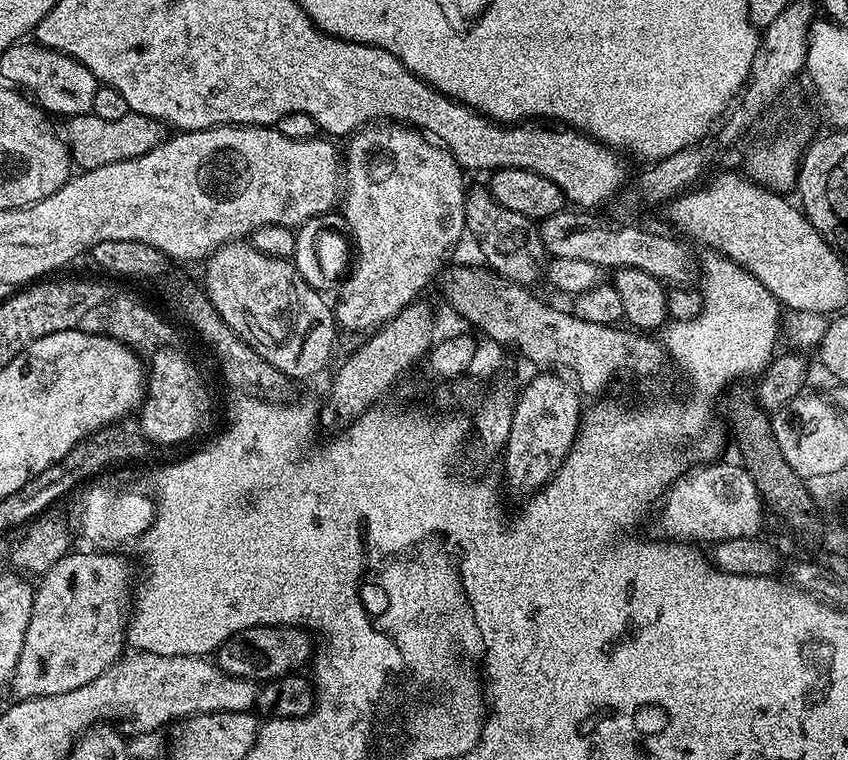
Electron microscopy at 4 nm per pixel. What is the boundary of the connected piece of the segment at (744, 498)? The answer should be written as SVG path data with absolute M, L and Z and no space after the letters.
M704 462L689 467L663 493L659 501L661 537L672 542L700 542L696 540L733 540L759 537L764 528L766 505L757 486L743 467L732 464Z

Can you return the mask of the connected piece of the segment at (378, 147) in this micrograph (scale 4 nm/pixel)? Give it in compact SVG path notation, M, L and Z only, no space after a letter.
M384 126L384 128L380 132L380 144L352 144L349 146L348 149L343 149L342 152L342 180L346 187L343 189L342 192L342 208L344 204L344 220L348 223L347 231L350 233L350 240L351 243L354 245L354 263L351 265L350 268L350 275L339 285L338 291L340 291L340 301L334 304L334 313L335 313L335 323L339 325L342 329L349 328L352 332L364 332L367 333L369 330L375 330L380 327L382 324L387 324L388 321L394 319L399 312L401 312L404 307L413 300L417 299L421 295L420 291L423 290L424 287L427 286L428 283L433 283L434 277L441 271L442 265L445 263L444 255L447 254L448 251L451 250L452 247L455 246L456 243L460 240L460 235L465 235L466 227L465 227L465 220L464 220L464 202L465 202L465 195L466 195L466 185L464 186L464 176L466 176L465 169L461 168L460 163L456 161L452 155L448 152L447 148L441 146L439 143L433 142L425 133L411 127L411 126Z

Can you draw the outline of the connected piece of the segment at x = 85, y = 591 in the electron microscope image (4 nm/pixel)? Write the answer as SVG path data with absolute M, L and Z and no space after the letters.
M69 551L49 572L39 577L40 585L35 585L32 617L26 626L22 654L10 681L10 692L13 692L17 701L78 690L78 686L94 682L94 678L98 678L98 674L102 674L111 664L121 659L125 651L126 613L130 608L130 589L133 587L132 566L122 557L112 556L116 554L111 551L79 551Z

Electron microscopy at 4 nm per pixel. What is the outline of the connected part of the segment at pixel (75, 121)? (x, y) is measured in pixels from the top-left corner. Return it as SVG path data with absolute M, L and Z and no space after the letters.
M129 112L126 118L114 118L114 122L106 122L106 118L91 114L73 116L65 124L68 125L62 128L62 136L67 143L73 165L80 170L138 158L157 148L166 139L165 125L154 118L139 116L137 112Z

